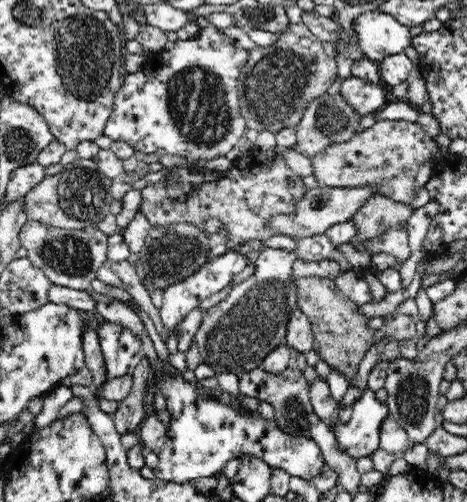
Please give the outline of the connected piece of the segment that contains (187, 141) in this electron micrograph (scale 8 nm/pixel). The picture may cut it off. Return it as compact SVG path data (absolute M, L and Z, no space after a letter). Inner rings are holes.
M193 17L194 23L198 25L198 34L194 38L188 40L176 40L175 46L170 49L157 51L150 53L146 56L144 66L138 72L132 72L127 74L123 78L122 86L119 88L119 92L116 94L112 114L108 123L105 125L104 135L112 139L112 141L121 141L129 146L132 146L136 151L144 152L145 154L165 155L171 154L176 156L188 157L192 160L214 160L220 156L225 156L235 144L239 138L245 134L247 130L246 122L240 111L239 97L237 96L237 84L238 76L242 72L242 68L246 64L249 56L249 50L244 50L241 46L234 44L226 33L217 27L214 27L210 23L207 17Z

